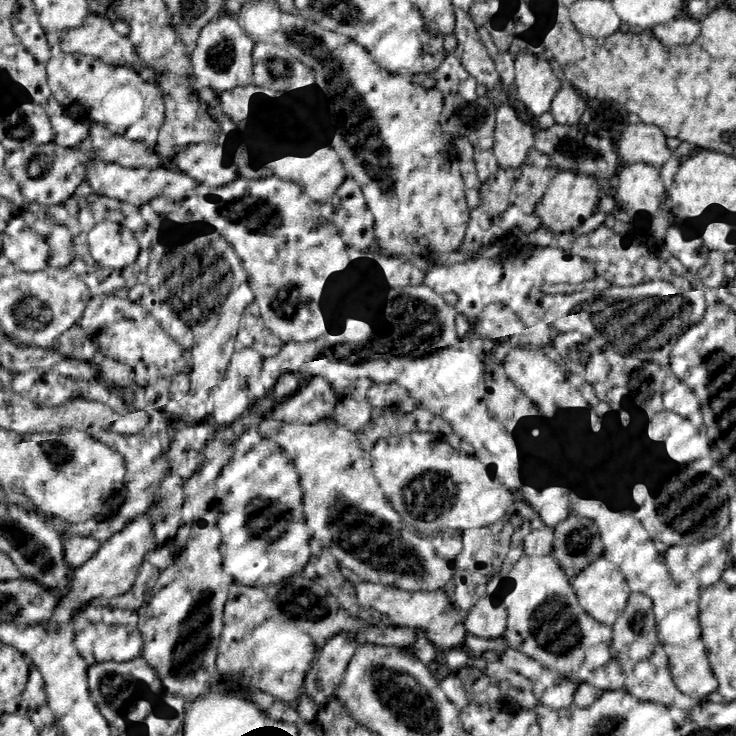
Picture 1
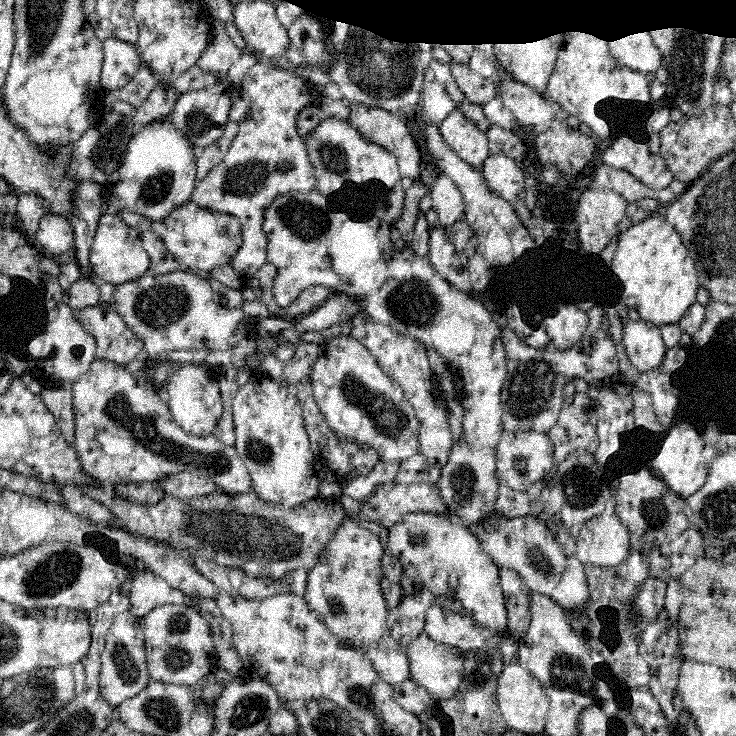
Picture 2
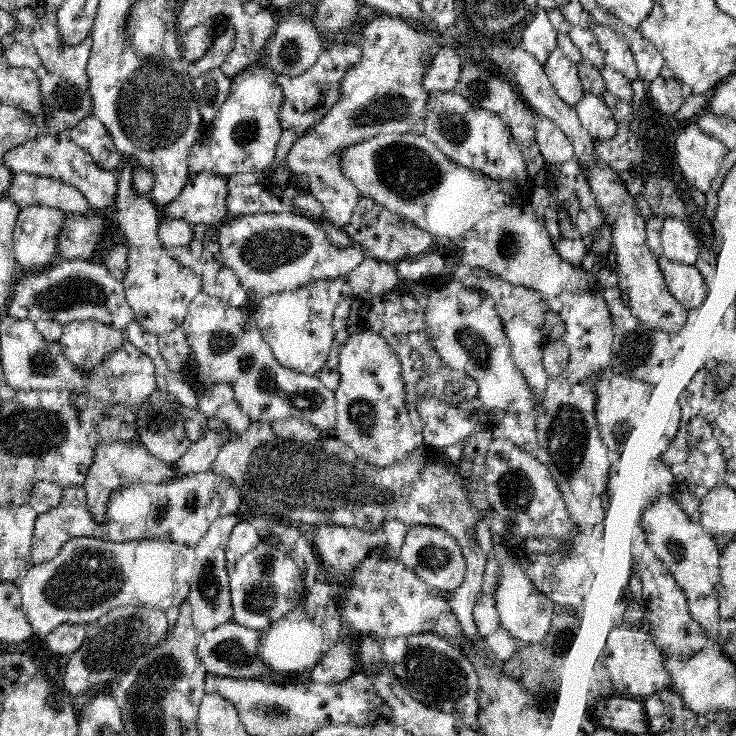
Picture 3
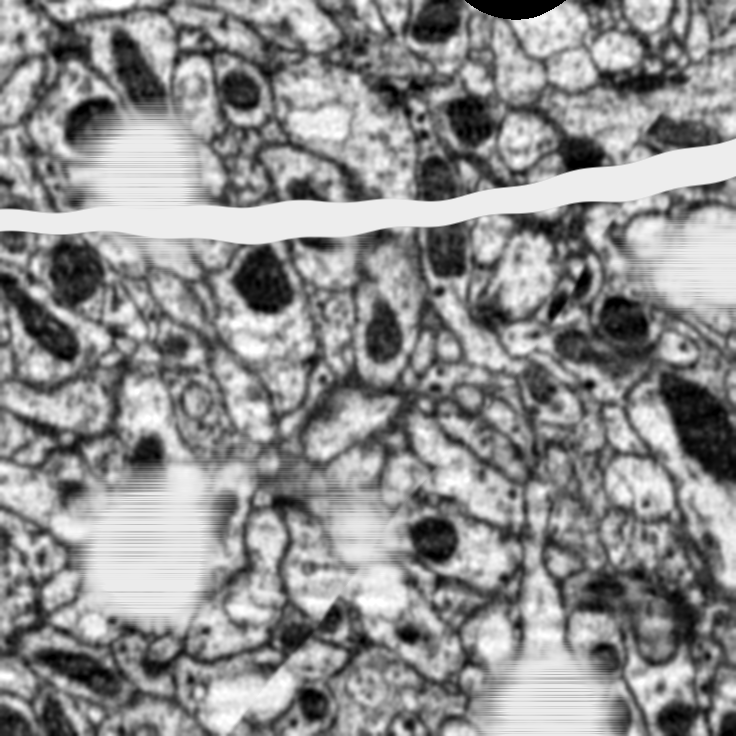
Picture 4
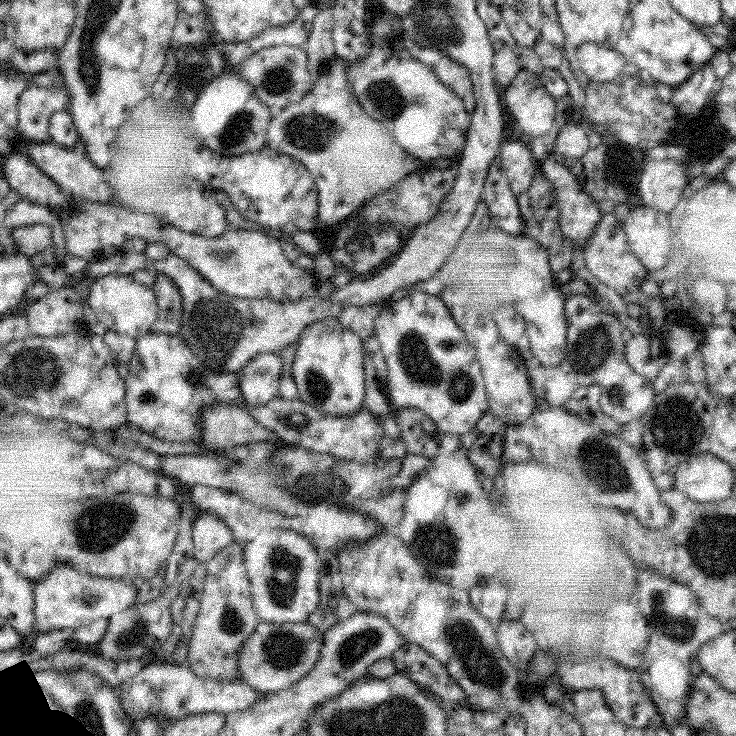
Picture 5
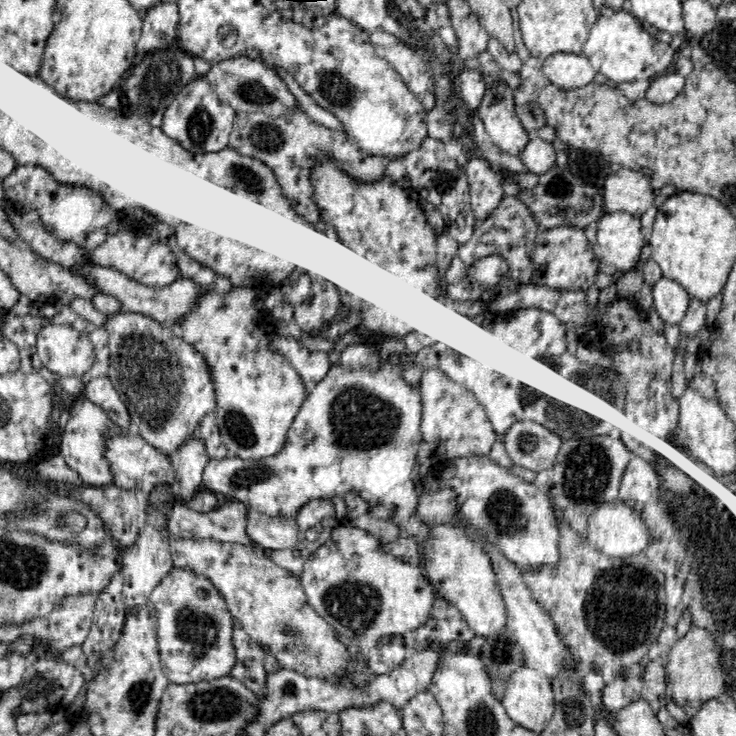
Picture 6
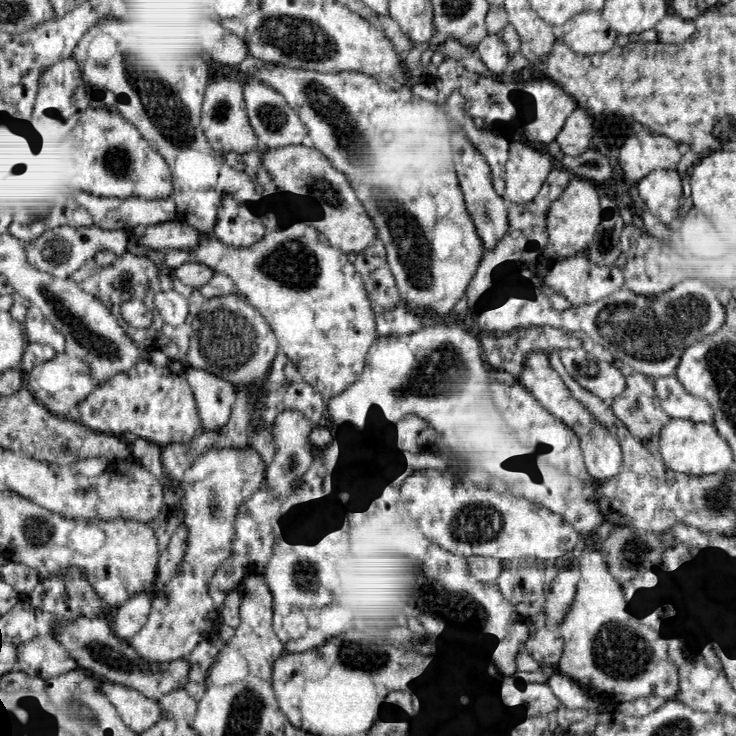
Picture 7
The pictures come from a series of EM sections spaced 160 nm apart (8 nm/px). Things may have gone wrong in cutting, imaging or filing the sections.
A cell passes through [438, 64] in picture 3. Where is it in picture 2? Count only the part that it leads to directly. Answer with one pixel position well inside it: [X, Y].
[340, 109]

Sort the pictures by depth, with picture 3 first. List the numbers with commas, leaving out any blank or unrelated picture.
3, 2, 5, 6, 1, 7, 4

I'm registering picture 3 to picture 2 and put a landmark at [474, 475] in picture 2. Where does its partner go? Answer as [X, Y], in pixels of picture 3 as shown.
[572, 429]

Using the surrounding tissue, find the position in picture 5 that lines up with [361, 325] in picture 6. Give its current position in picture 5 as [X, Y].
[415, 283]

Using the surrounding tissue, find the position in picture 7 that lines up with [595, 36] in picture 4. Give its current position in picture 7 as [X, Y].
[606, 3]

